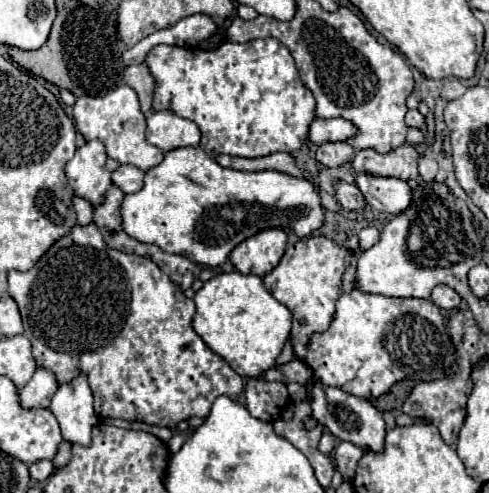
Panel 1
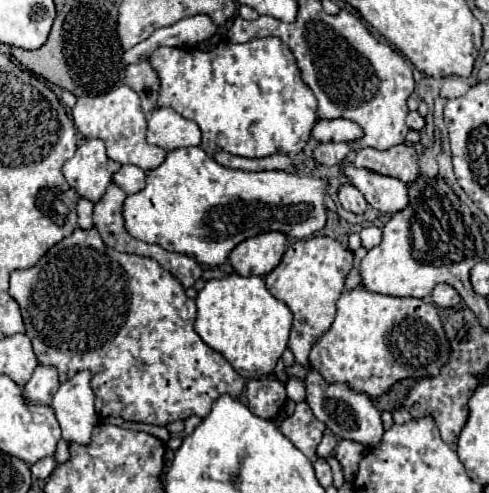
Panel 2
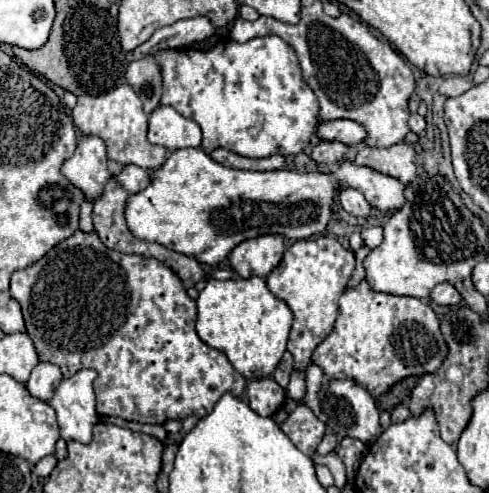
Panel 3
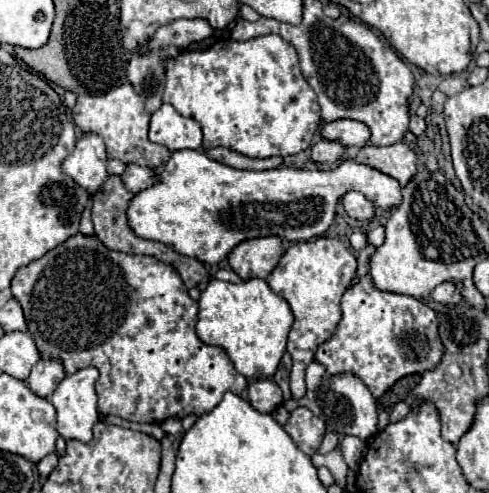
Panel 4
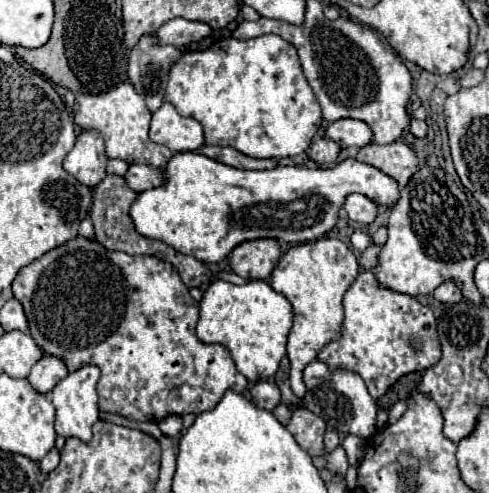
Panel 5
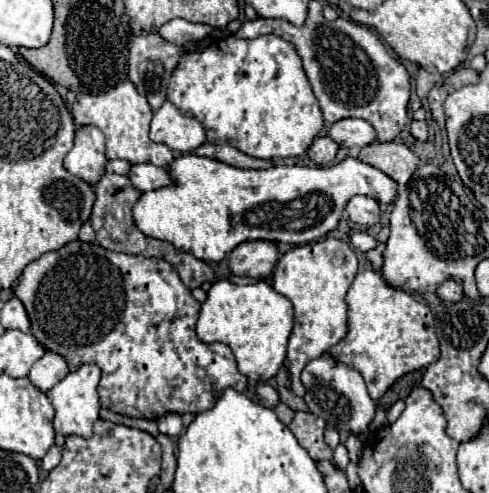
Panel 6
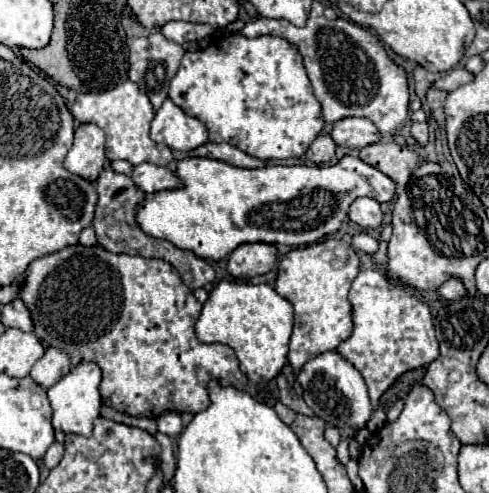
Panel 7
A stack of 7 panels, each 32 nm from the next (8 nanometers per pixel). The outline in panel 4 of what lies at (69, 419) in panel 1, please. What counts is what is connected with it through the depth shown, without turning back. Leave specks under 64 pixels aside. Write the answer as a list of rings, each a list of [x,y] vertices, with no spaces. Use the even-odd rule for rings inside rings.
[[[88,366],[88,368],[82,368],[70,376],[66,376],[58,388],[52,392],[52,404],[56,408],[56,430],[62,438],[70,440],[70,438],[76,438],[80,442],[88,442],[92,440],[92,426],[98,422],[98,396],[96,396],[96,390],[94,390],[94,384],[98,380],[98,370]]]

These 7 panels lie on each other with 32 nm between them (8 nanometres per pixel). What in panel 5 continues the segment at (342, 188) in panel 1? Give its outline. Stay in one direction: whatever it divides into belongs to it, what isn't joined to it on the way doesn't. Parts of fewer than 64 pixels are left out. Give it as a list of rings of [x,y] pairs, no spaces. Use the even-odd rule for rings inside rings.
[[[352,194],[346,200],[346,212],[350,216],[350,220],[358,222],[358,224],[372,224],[378,216],[378,204],[362,194]]]

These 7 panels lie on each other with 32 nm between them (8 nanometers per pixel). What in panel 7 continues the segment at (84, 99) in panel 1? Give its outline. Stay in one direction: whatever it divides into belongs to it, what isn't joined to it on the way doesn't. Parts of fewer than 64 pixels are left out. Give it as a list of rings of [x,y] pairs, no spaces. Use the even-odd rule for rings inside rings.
[[[126,80],[116,88],[100,94],[90,94],[90,92],[78,94],[76,102],[70,106],[70,112],[76,122],[94,122],[104,130],[104,134],[108,136],[106,158],[112,162],[128,160],[134,166],[142,162],[166,166],[172,160],[172,150],[166,144],[156,144],[154,140],[150,140],[148,132],[150,132],[150,122],[154,118],[154,108],[148,96],[144,96],[144,92],[140,92],[140,88],[132,84],[132,80]]]

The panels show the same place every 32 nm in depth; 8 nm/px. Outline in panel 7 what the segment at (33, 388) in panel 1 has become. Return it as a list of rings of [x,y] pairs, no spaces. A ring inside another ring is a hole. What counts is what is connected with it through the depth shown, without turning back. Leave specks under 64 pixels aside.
[[[48,348],[46,354],[34,364],[30,376],[44,388],[48,390],[60,376],[70,372],[70,356],[62,348]]]

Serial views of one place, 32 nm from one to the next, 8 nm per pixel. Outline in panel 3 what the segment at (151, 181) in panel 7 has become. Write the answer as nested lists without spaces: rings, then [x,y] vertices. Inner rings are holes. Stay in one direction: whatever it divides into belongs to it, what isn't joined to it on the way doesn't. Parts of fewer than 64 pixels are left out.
[[[128,164],[124,166],[124,170],[116,176],[116,180],[120,180],[120,184],[130,192],[130,194],[136,194],[140,190],[144,190],[148,184],[150,184],[150,172],[140,168],[140,166],[134,166],[134,164]]]

